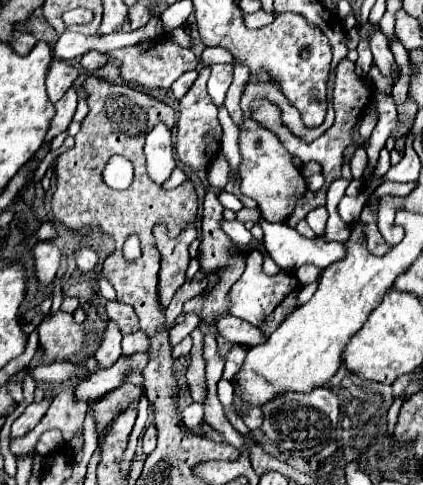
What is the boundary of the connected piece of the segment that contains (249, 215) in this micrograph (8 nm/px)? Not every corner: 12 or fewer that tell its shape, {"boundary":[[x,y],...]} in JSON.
{"boundary":[[240,209],[236,219],[260,223],[262,213],[258,209]]}

